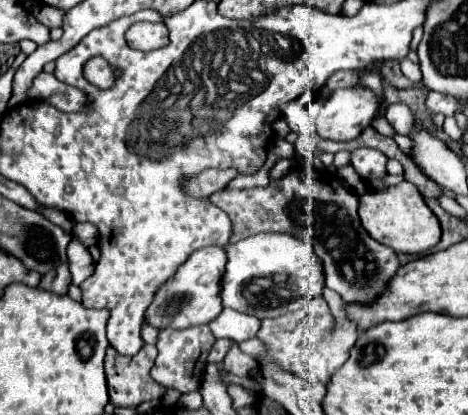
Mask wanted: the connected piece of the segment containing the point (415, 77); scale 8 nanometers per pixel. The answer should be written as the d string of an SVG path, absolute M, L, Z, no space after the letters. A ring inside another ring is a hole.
M402 58L399 60L400 68L402 68L402 74L412 82L412 84L422 84L422 74L420 74L420 68L418 64L410 62L408 58Z

